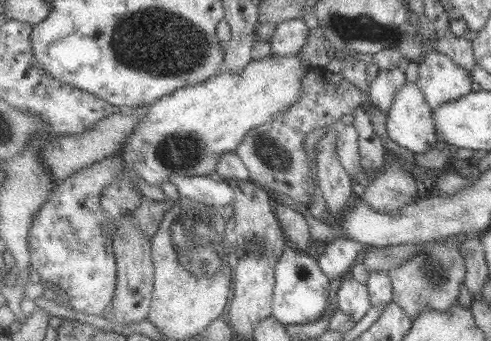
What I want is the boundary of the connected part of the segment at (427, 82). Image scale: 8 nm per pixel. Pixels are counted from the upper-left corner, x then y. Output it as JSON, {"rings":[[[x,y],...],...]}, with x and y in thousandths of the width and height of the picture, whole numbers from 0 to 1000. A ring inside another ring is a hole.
{"rings":[[[876,150],[853,191],[847,246],[862,264],[882,323],[937,293],[963,264],[955,208],[927,188],[910,158]]]}

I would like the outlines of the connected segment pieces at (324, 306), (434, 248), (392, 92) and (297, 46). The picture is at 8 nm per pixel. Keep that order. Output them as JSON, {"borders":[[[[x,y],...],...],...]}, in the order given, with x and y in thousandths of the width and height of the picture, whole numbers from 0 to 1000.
{"borders":[[[[589,713],[580,721],[580,736],[562,780],[554,927],[578,953],[642,944],[670,909],[682,839],[680,824],[654,786],[646,754],[621,754],[595,713]]],[[[896,704],[866,713],[864,721],[866,733],[853,748],[829,760],[815,783],[792,795],[792,809],[800,821],[802,883],[817,891],[817,903],[823,903],[841,935],[870,903],[890,903],[894,915],[906,915],[931,891],[953,806],[935,713],[927,713],[925,704]]],[[[821,202],[774,208],[772,223],[754,252],[760,308],[774,311],[792,340],[804,282],[825,246],[829,246],[829,223]]],[[[619,53],[589,59],[562,79],[552,114],[554,152],[560,161],[605,161],[625,129],[629,106],[635,97]]]]}

